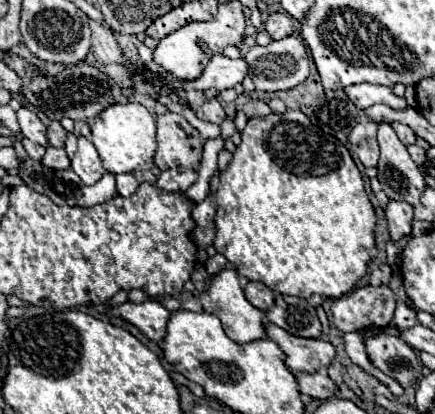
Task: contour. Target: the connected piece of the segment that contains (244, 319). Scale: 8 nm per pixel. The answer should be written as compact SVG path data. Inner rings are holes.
M224 268L216 276L212 276L208 282L208 288L200 294L200 300L206 312L212 312L220 318L226 336L232 338L234 342L244 344L244 342L264 338L264 320L262 320L264 314L244 298L244 292L242 292L242 286L238 282L238 274L234 268Z

